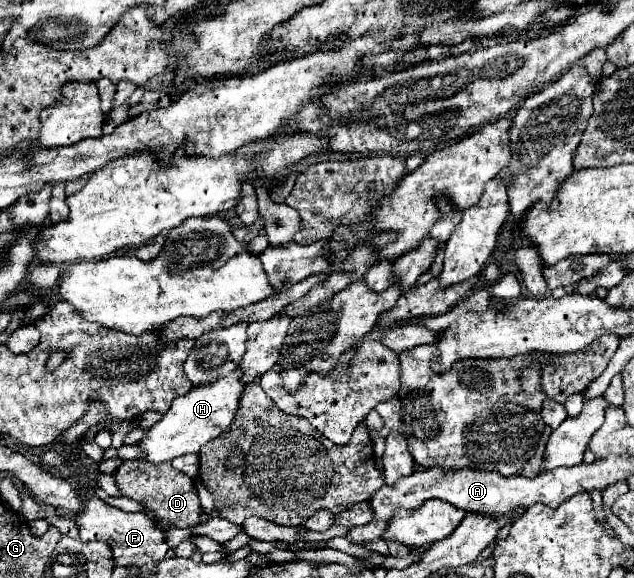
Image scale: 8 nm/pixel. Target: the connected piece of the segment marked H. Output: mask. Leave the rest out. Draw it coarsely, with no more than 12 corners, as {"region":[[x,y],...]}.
{"region":[[240,370],[196,386],[136,442],[138,460],[172,462],[230,426]]}

